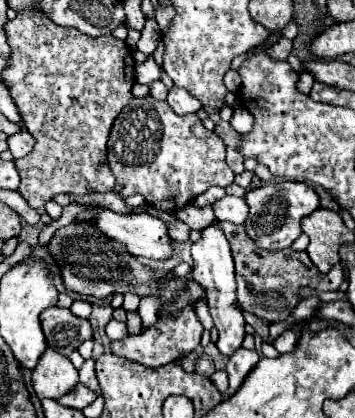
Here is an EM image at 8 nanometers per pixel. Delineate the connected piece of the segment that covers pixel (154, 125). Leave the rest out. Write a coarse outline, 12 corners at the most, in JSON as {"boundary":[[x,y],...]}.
{"boundary":[[152,96],[116,118],[122,198],[176,214],[234,172],[196,114]]}

